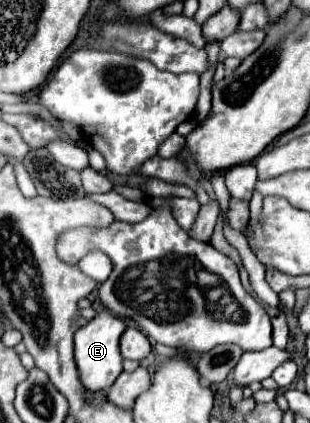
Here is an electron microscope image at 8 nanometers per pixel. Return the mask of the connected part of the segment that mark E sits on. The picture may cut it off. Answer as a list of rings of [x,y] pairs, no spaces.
[[[103,310],[89,324],[75,332],[75,364],[79,370],[79,380],[89,392],[107,390],[123,372],[123,358],[119,354],[119,336],[123,330],[125,322],[113,312]]]

